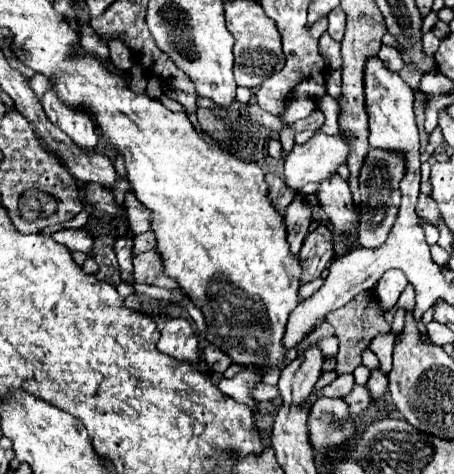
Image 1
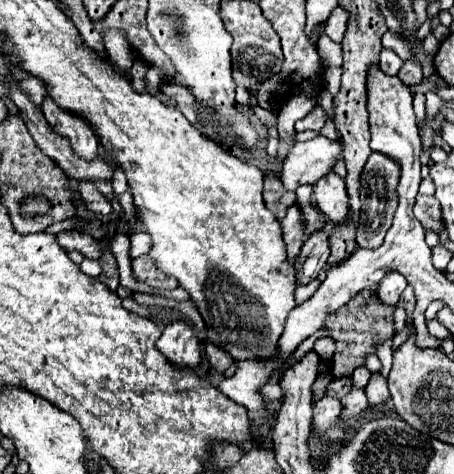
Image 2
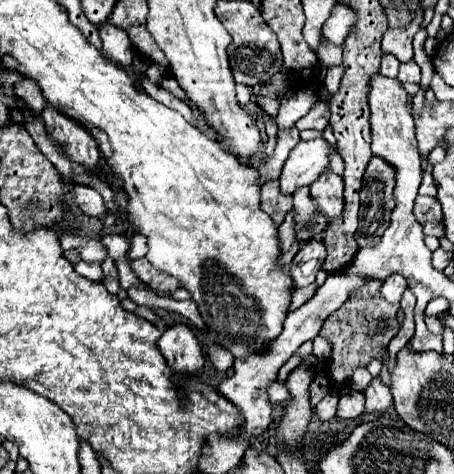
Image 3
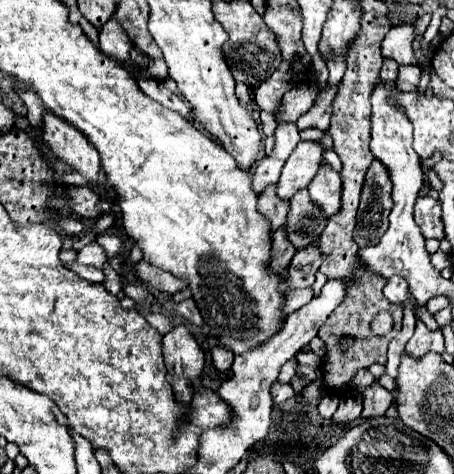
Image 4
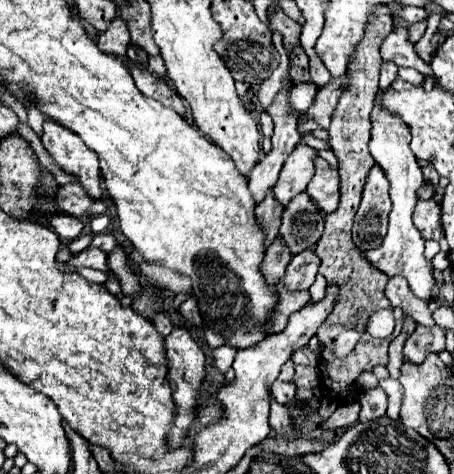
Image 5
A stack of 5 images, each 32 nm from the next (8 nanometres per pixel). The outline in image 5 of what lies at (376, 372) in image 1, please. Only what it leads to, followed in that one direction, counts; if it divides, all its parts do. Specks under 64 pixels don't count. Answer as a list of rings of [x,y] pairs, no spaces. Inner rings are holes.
[[[378,386],[378,388],[370,388],[370,390],[364,390],[360,396],[360,404],[362,404],[362,410],[360,410],[360,420],[372,420],[372,418],[380,418],[386,414],[386,408],[388,408],[388,394]]]

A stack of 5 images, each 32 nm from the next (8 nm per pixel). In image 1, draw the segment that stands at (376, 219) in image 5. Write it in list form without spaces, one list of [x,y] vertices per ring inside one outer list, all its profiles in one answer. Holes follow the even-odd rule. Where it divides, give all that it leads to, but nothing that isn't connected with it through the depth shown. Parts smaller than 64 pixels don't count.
[[[370,150],[360,168],[360,196],[362,196],[362,226],[360,226],[360,242],[366,248],[382,246],[388,238],[390,228],[396,222],[398,206],[400,206],[400,180],[406,172],[406,160],[400,152],[392,150]]]

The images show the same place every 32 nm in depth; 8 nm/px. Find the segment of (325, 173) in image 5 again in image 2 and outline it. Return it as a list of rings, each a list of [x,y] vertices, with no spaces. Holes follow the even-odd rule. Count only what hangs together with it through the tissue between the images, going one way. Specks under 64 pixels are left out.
[[[332,174],[314,184],[314,200],[332,224],[340,226],[350,218],[346,182],[338,174]]]

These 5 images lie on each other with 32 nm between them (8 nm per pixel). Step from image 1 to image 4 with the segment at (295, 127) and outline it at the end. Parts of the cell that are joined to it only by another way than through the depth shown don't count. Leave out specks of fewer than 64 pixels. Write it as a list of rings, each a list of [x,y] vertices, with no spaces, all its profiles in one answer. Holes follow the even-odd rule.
[[[330,88],[322,90],[314,102],[314,106],[296,122],[296,126],[300,130],[306,128],[318,128],[318,130],[328,130],[330,126],[330,114],[332,114],[332,100],[334,100],[336,92],[332,92]]]

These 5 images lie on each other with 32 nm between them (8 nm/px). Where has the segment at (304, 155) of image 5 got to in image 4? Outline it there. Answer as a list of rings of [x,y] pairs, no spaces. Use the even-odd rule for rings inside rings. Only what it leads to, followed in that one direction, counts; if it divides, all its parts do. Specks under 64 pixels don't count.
[[[300,142],[282,168],[278,180],[278,192],[284,198],[290,198],[300,188],[306,188],[318,174],[324,162],[326,148],[320,142]]]

